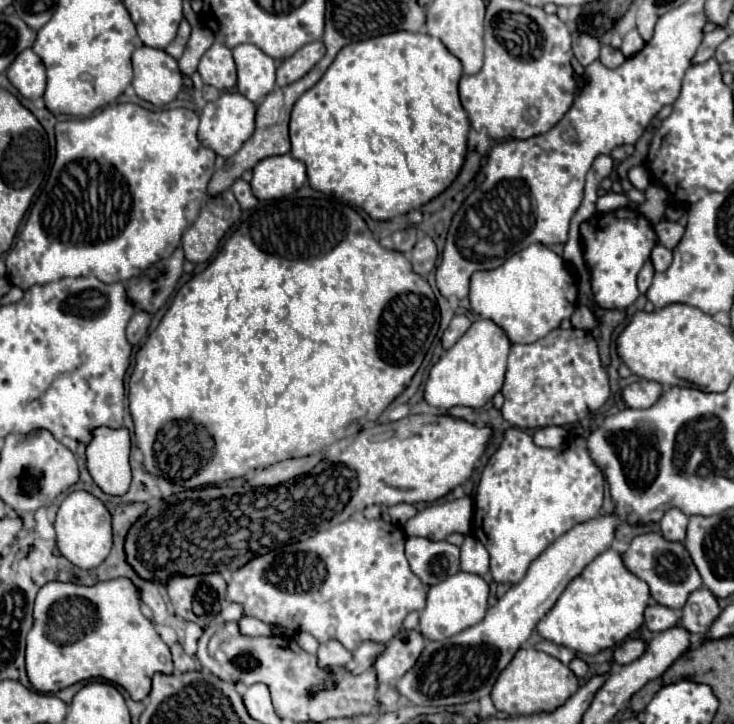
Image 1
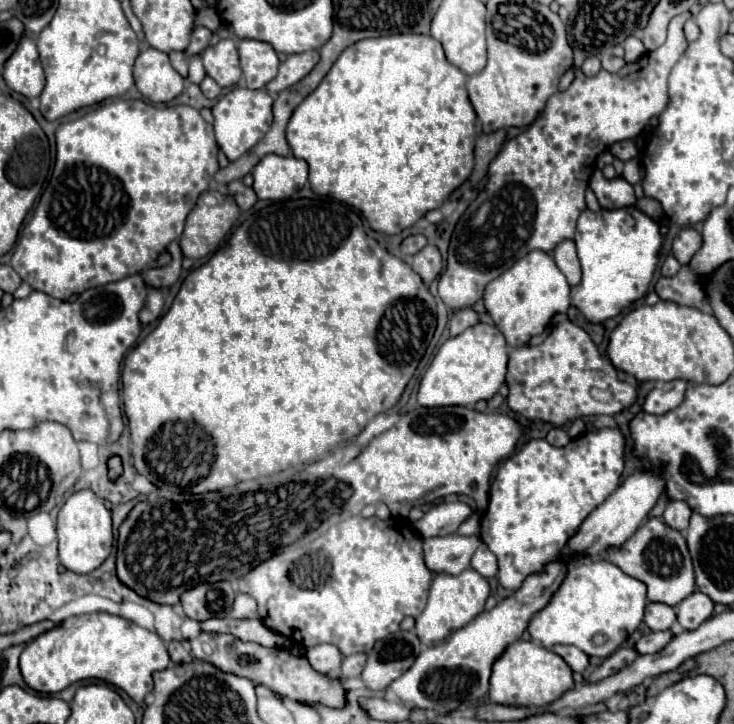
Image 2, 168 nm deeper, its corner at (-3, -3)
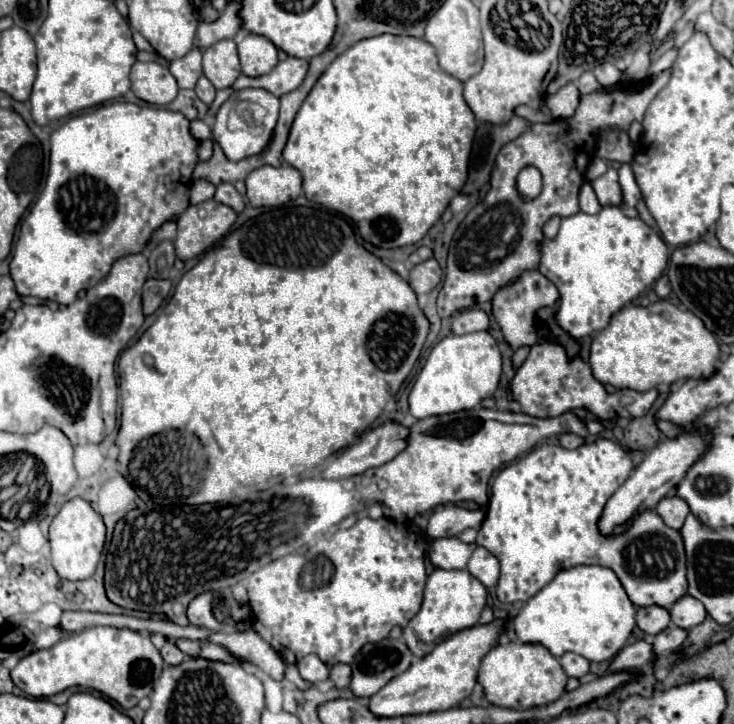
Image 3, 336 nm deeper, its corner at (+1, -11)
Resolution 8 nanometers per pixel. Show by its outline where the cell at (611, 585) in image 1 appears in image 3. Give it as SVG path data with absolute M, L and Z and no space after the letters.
M575 566L561 570L543 590L529 598L525 608L513 618L513 626L521 642L541 644L557 658L565 652L575 652L591 662L603 662L625 646L635 628L635 616L637 610L613 570Z

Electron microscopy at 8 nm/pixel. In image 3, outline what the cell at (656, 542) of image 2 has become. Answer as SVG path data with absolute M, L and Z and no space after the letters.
M597 438L581 444L575 450L565 450L557 444L543 444L517 462L505 466L491 486L491 498L487 506L487 516L479 528L477 544L493 552L501 566L501 576L497 582L497 598L501 602L525 602L535 596L553 576L561 570L575 566L605 566L611 568L621 580L627 596L639 608L643 606L663 606L671 608L681 596L687 594L685 580L685 550L683 540L677 530L671 530L655 512L645 510L633 520L631 528L619 536L603 538L597 530L597 518L607 502L607 498L625 482L631 474L633 462L629 454L613 440Z

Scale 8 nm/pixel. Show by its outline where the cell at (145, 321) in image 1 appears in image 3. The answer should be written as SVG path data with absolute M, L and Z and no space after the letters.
M149 278L143 286L143 314L151 316L167 298L171 290L171 282L169 280L155 280Z

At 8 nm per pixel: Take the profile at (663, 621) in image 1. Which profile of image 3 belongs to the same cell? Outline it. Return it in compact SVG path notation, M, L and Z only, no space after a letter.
M647 606L647 608L639 608L637 610L637 626L645 632L645 634L659 634L669 626L671 618L669 612L661 606Z

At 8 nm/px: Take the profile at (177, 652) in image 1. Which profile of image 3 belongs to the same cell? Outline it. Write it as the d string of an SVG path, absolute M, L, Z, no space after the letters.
M167 642L163 648L161 648L161 656L163 656L163 660L165 660L165 664L167 666L177 666L177 664L181 664L183 662L183 652L175 646L175 642Z

